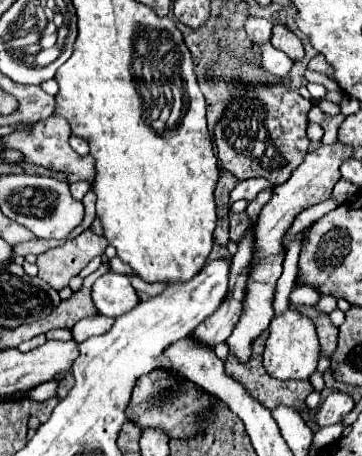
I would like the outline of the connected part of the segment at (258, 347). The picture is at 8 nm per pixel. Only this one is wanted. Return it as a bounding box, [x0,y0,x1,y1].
[225,330,313,416]

